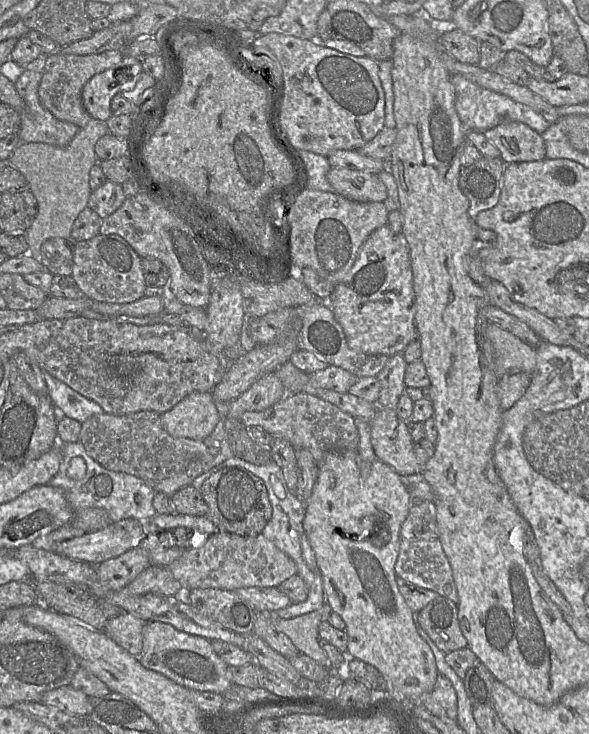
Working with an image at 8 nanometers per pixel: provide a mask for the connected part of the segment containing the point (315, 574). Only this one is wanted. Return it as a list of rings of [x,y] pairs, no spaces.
[[[230,460],[219,466],[219,470],[225,467],[243,467],[263,480],[272,505],[272,517],[262,531],[265,538],[275,544],[277,548],[286,553],[297,565],[299,575],[308,588],[308,596],[304,602],[291,603],[289,606],[277,610],[277,615],[283,619],[291,619],[303,614],[320,609],[325,603],[322,576],[316,562],[315,553],[304,531],[303,520],[305,518],[305,503],[296,496],[295,492],[288,489],[281,468],[271,460],[265,465],[254,465],[240,460]]]

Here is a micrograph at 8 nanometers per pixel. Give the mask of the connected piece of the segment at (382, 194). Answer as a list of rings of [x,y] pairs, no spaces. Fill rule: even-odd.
[[[332,167],[327,180],[335,193],[356,202],[384,202],[388,193],[378,174]]]

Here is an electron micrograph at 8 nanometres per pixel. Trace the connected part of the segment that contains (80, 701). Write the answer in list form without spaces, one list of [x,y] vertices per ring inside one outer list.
[[[63,686],[46,692],[41,701],[71,715],[87,716],[91,711],[89,697],[71,686]]]

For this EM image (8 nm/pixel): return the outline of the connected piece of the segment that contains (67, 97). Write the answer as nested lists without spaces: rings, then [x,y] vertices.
[[[58,50],[47,55],[38,96],[41,104],[57,119],[73,123],[79,128],[85,127],[92,117],[85,110],[82,102],[82,89],[86,82],[123,59],[122,50],[108,50],[98,54],[75,55],[63,54]]]

